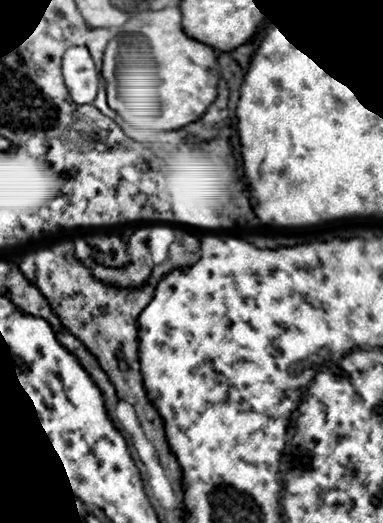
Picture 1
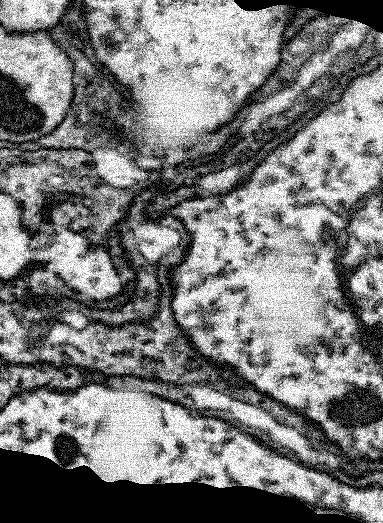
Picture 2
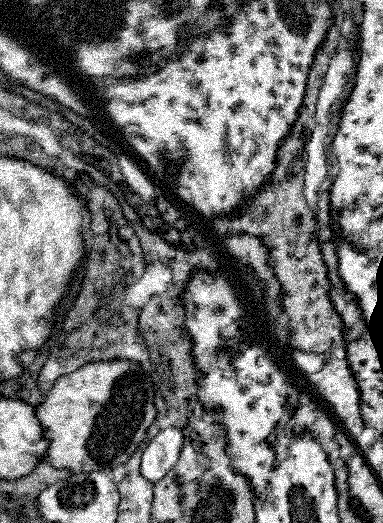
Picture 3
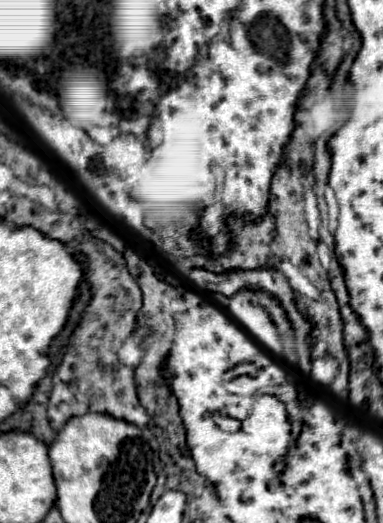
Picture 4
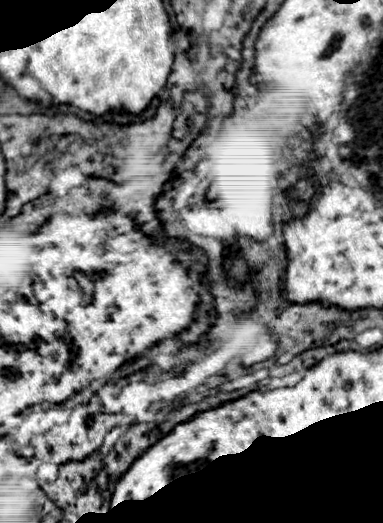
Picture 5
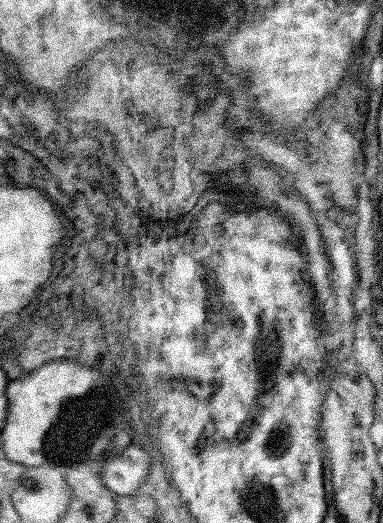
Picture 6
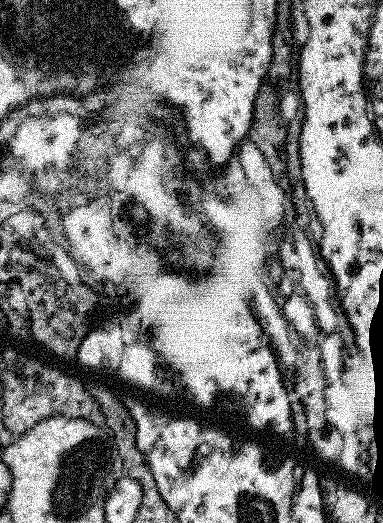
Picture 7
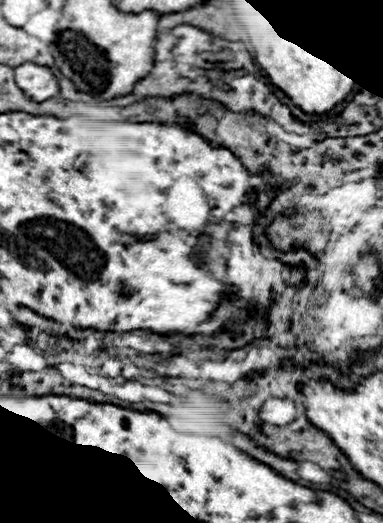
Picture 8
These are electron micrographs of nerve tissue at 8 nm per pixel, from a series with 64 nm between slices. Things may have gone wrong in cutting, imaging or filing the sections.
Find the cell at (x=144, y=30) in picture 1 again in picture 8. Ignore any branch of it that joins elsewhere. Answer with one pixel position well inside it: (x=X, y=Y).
(x=101, y=50)

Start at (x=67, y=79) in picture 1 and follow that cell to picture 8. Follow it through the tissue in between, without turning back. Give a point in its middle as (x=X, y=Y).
(x=36, y=82)

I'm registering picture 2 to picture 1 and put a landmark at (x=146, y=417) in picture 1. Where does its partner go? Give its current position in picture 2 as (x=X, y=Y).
(x=224, y=389)

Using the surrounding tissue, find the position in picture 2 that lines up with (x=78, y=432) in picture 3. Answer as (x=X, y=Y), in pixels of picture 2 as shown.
(x=6, y=58)

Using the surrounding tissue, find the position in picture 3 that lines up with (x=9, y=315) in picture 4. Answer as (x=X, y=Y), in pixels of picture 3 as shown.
(x=3, y=274)

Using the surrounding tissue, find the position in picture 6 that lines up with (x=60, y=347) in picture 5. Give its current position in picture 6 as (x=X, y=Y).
(x=271, y=380)

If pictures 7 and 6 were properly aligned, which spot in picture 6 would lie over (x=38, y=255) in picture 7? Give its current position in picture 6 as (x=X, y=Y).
(x=104, y=172)

